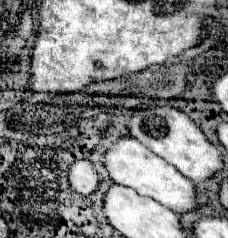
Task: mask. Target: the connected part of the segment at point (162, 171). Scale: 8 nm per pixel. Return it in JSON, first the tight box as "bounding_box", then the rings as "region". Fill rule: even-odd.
{"bounding_box":[105,137,197,213],"region":[[[133,137],[113,141],[113,147],[105,153],[105,167],[115,183],[127,185],[127,187],[135,189],[139,195],[151,197],[175,213],[187,213],[187,211],[197,209],[195,183],[191,179],[183,177],[171,163],[167,163],[165,159],[151,153],[145,145],[141,145]]]}

